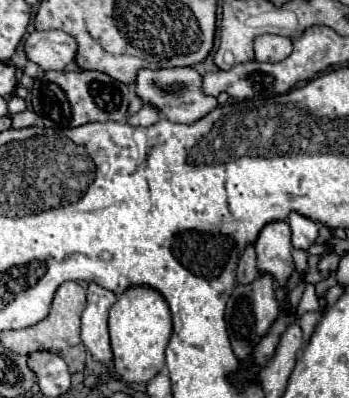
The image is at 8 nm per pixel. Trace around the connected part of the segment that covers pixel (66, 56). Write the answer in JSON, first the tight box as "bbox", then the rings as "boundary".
{"bbox":[24,31,76,71],"boundary":[[[32,31],[24,41],[28,61],[36,63],[42,71],[64,71],[74,61],[76,41],[64,31]]]}

